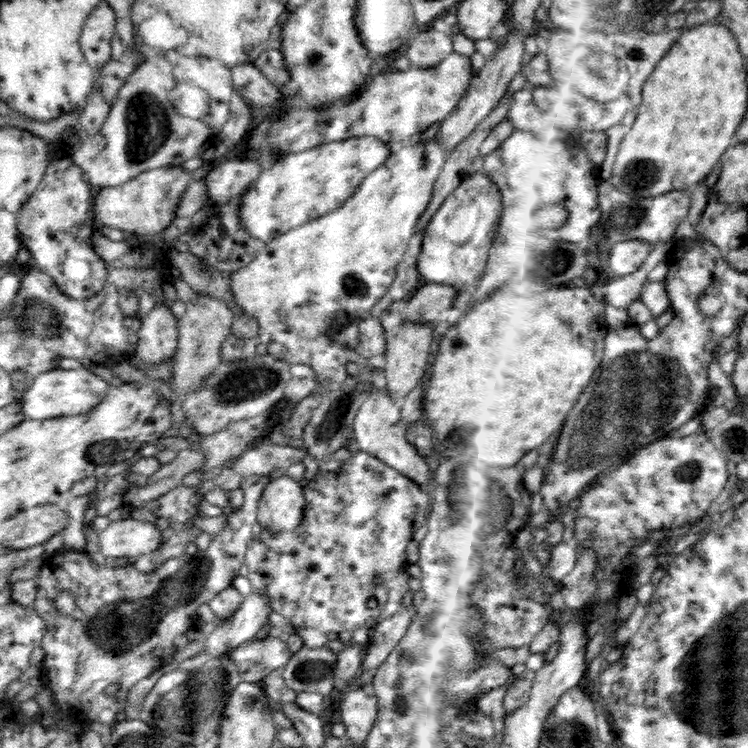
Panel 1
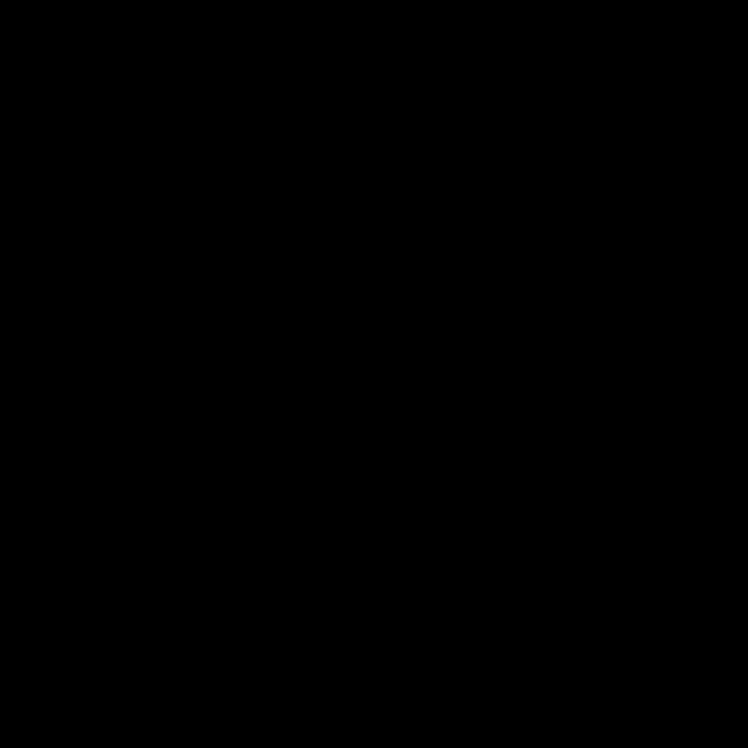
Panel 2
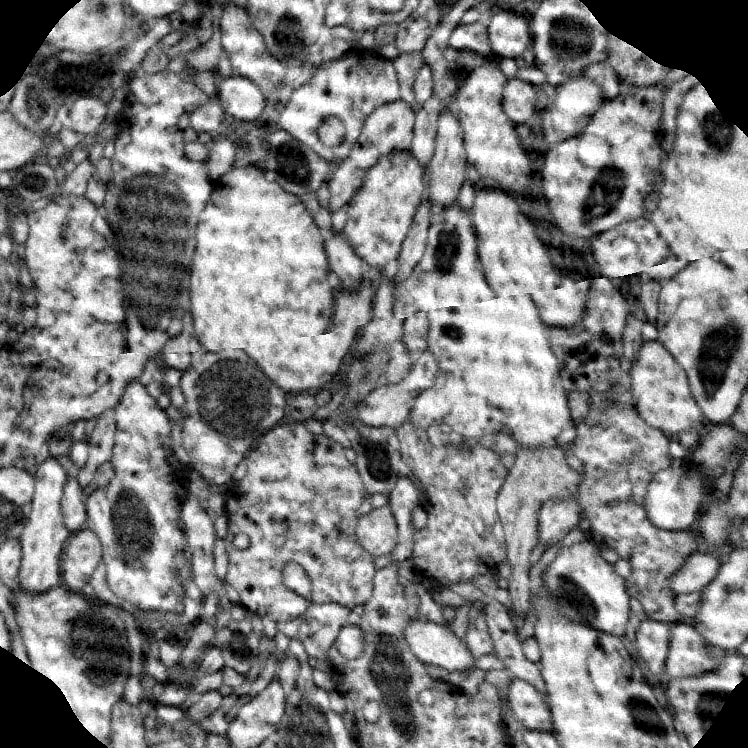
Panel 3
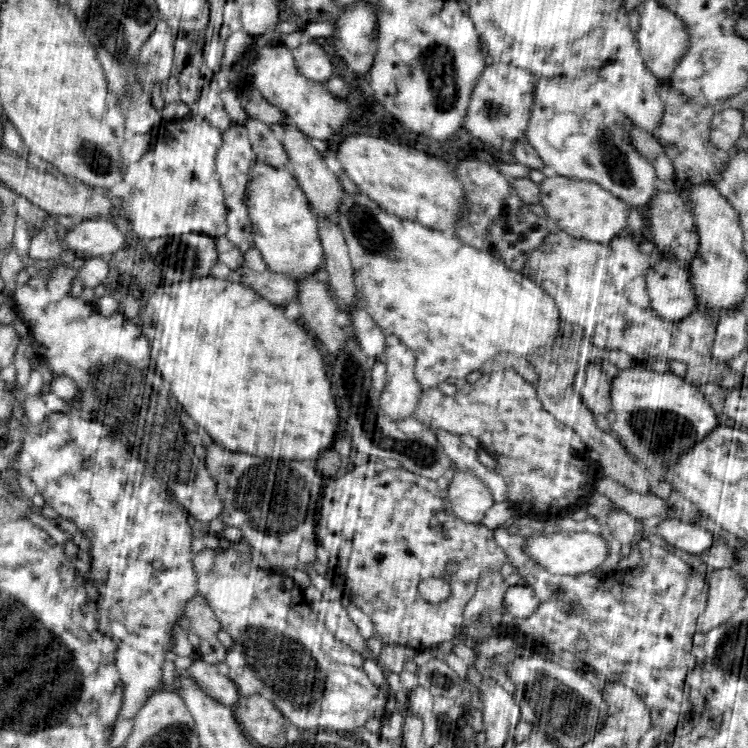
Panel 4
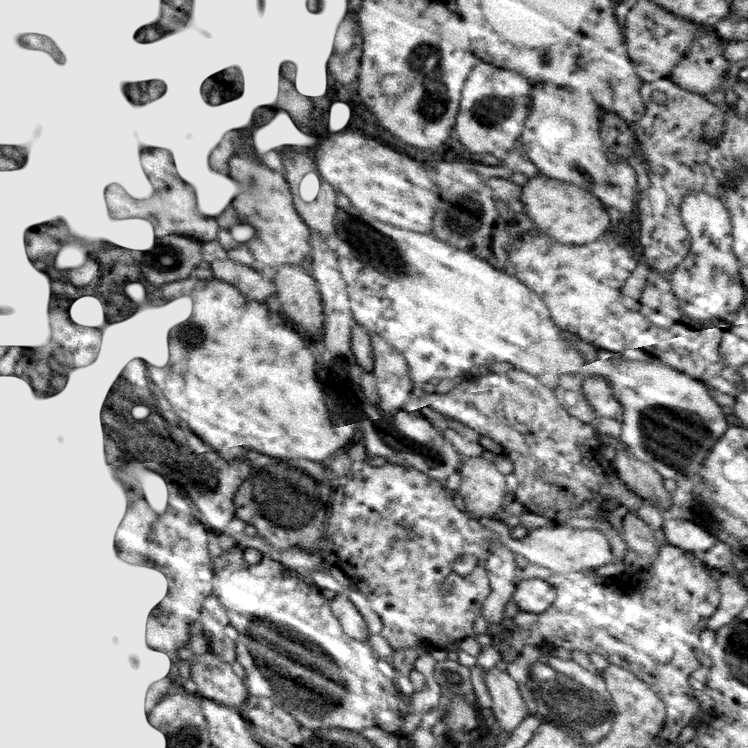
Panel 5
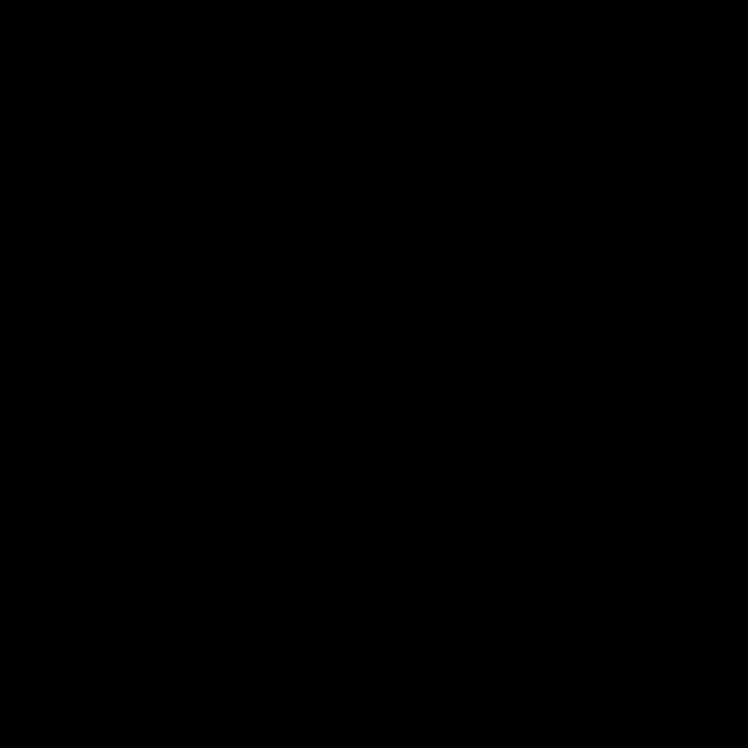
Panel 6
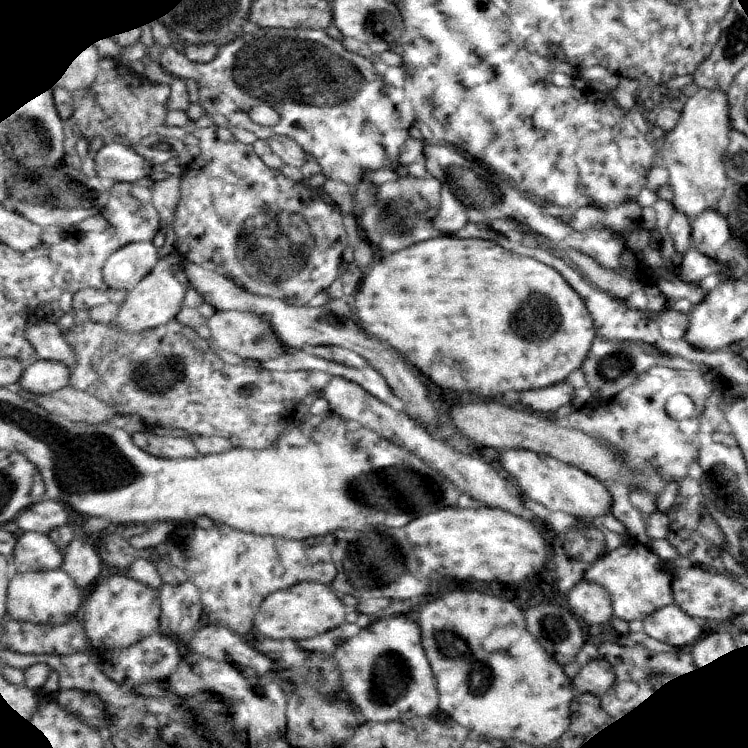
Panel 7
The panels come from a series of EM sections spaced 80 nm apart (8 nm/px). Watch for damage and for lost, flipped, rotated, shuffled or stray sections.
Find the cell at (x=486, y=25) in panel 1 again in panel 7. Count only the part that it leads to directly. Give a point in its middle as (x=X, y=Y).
(x=671, y=625)

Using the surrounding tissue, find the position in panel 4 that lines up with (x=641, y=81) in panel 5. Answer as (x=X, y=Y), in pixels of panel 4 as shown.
(x=653, y=79)

